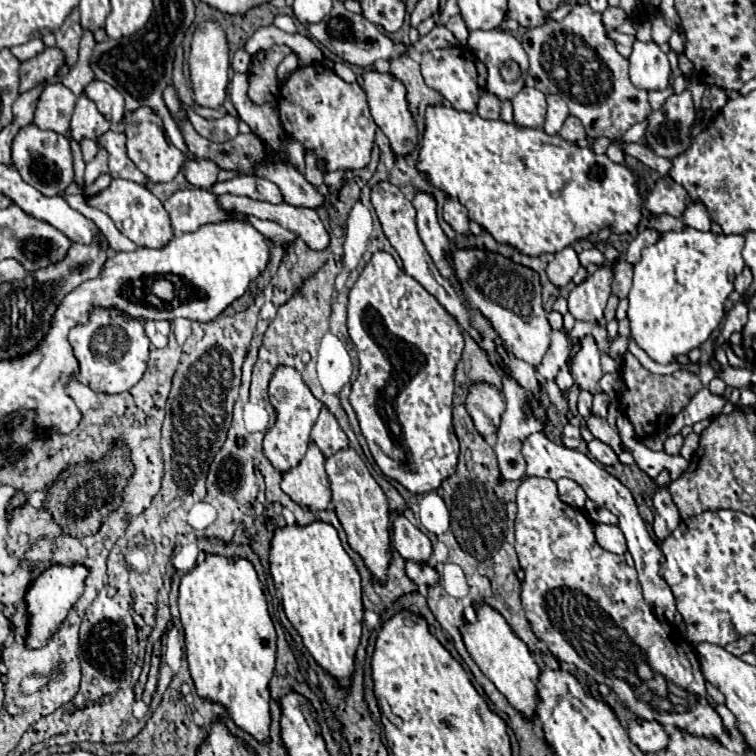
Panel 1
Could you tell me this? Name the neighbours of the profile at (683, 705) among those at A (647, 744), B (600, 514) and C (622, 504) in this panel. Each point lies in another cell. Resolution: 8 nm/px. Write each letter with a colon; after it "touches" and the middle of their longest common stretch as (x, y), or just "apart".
A: touches (650, 720)
B: touches (588, 519)
C: touches (646, 599)

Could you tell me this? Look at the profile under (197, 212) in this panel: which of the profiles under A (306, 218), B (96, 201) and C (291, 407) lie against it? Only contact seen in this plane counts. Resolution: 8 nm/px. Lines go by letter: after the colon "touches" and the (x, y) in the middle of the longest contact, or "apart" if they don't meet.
A: touches (224, 207)
B: touches (168, 218)
C: apart

